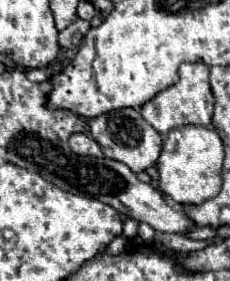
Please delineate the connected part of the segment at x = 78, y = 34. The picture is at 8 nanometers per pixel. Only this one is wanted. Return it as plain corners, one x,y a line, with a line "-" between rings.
76,19
70,27
66,27
64,31
60,31
60,37
58,37
60,47
64,47
64,49
76,49
80,45
84,33
88,33
88,29
90,29
88,21

